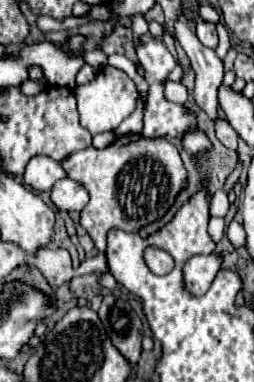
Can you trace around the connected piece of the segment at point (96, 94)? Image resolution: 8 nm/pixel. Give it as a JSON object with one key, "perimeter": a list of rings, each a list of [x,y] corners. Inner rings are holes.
{"perimeter":[[[106,65],[104,69],[98,71],[96,79],[78,85],[74,89],[76,101],[78,101],[78,113],[80,113],[80,123],[84,129],[96,133],[96,131],[114,131],[132,111],[136,105],[136,85],[134,81],[120,69]]]}

